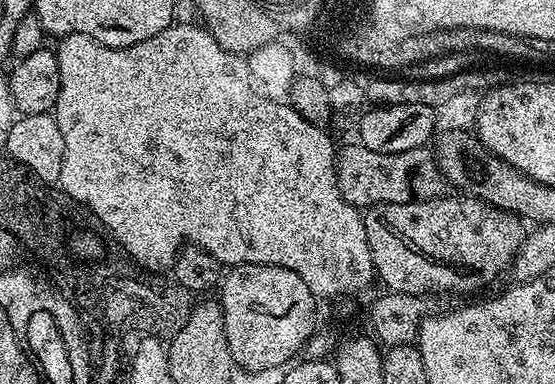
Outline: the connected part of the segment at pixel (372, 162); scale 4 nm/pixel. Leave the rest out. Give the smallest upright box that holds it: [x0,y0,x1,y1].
[336,141,446,209]

